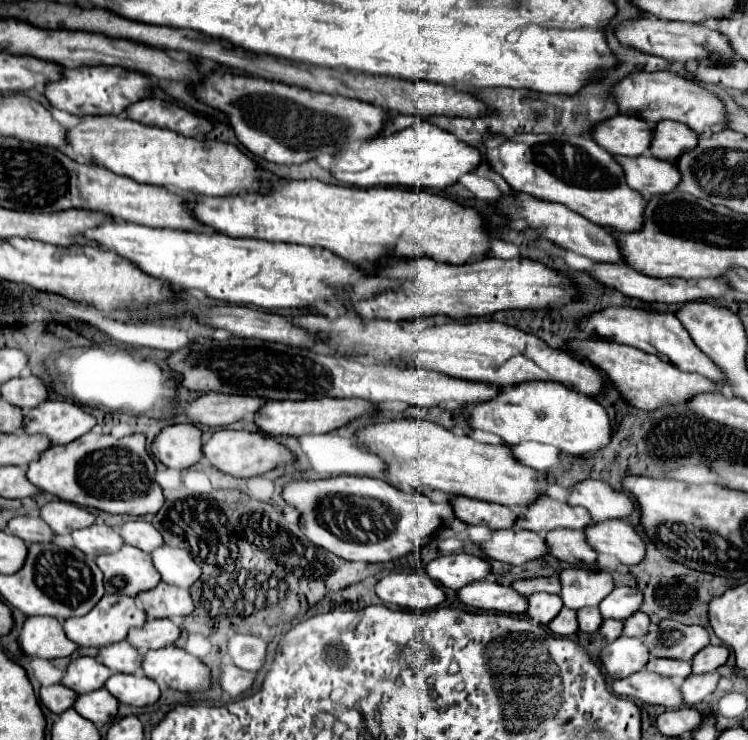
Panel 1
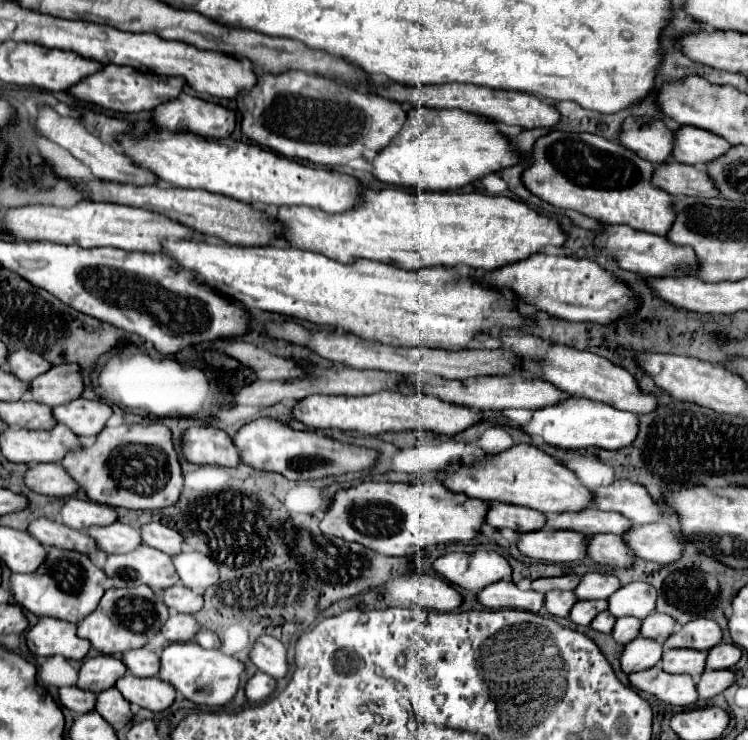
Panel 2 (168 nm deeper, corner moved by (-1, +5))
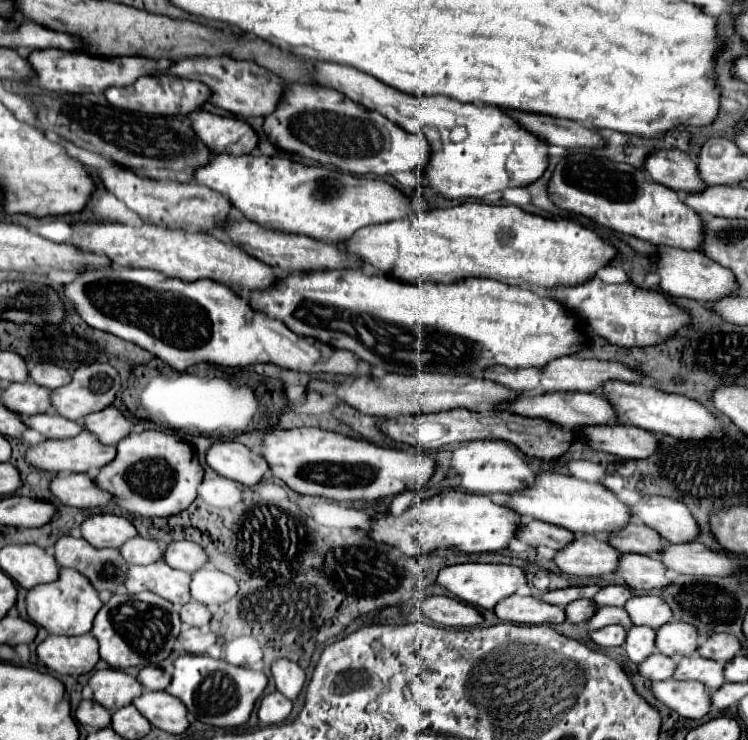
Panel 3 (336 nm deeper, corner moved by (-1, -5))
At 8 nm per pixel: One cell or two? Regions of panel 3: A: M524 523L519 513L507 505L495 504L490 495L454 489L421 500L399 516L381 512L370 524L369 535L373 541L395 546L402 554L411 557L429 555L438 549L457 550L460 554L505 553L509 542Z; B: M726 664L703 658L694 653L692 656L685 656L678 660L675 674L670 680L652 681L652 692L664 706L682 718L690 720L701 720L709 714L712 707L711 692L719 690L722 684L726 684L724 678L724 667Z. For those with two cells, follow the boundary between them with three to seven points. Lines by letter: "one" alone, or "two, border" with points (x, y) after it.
A: one
B: two, border (671, 677), (681, 680), (700, 681), (710, 692)

